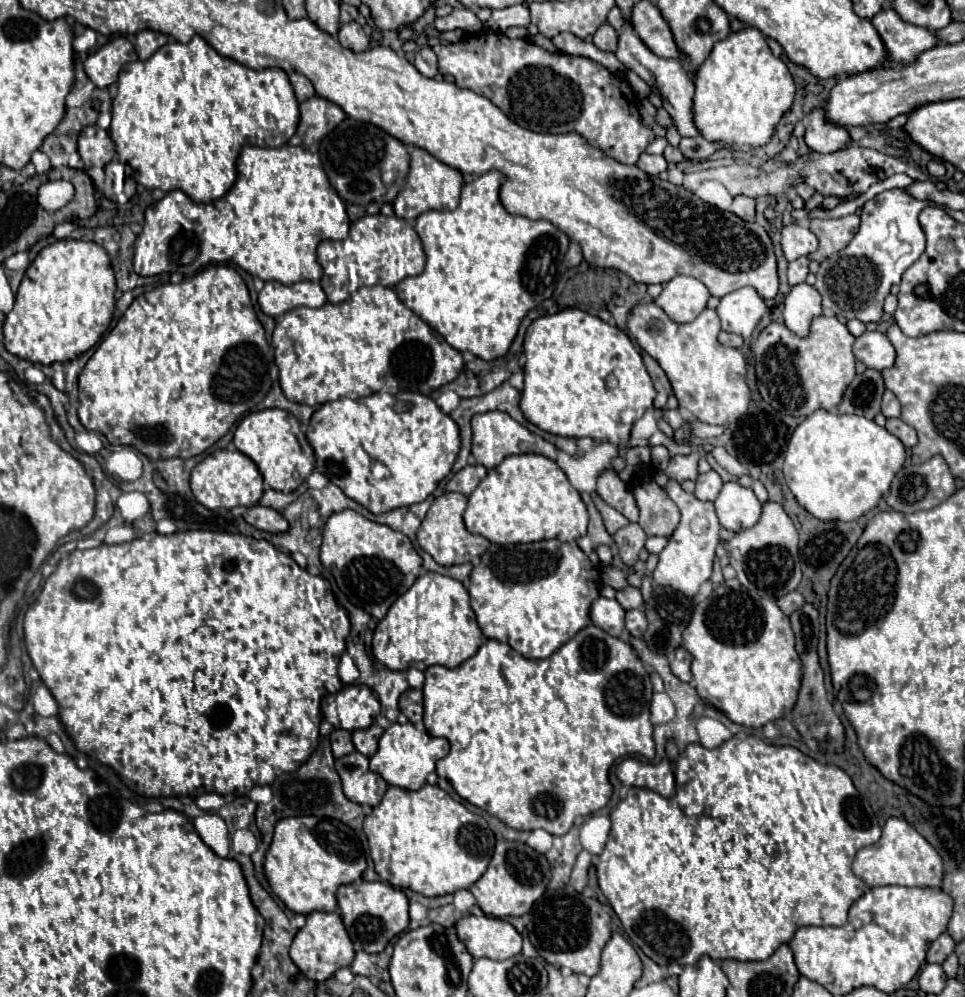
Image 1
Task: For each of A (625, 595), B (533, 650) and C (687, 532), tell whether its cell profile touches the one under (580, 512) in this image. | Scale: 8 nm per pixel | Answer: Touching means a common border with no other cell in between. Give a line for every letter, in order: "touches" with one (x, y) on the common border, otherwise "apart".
A: apart
B: touches (533, 541)
C: apart

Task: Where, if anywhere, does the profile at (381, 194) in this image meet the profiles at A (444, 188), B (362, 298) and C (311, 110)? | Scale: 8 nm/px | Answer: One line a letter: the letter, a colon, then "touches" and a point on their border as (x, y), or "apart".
A: touches (405, 176)
B: apart
C: touches (330, 131)

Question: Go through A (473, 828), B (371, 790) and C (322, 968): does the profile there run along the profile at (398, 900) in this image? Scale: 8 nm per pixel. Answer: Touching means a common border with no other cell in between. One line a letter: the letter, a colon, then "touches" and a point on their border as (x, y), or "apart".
A: touches (392, 885)
B: apart
C: touches (346, 930)

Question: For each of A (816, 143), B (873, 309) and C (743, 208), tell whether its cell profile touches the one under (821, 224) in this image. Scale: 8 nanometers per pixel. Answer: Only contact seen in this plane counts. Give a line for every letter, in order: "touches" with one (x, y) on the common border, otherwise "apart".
A: apart
B: touches (847, 244)
C: apart

